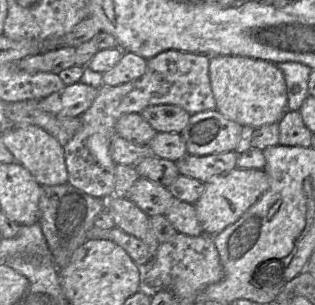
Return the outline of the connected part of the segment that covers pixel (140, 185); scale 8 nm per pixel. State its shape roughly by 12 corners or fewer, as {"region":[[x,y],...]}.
{"region":[[143,177],[127,198],[149,217],[166,215],[167,187]]}

